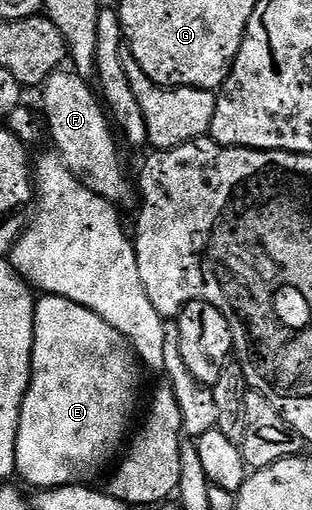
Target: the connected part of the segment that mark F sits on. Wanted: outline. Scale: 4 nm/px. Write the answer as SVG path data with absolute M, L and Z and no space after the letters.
M60 68L48 76L41 87L41 93L41 114L45 119L46 133L55 141L54 151L63 158L69 172L85 188L91 189L115 207L134 207L137 202L136 183L127 179L127 170L123 167L122 156L119 155L120 143L117 141L116 131L92 83L75 73L74 69Z

